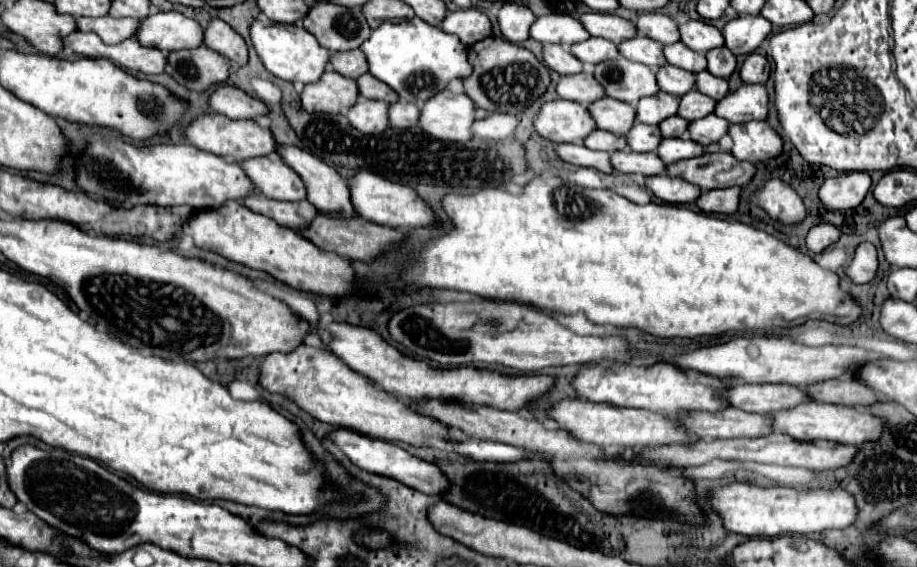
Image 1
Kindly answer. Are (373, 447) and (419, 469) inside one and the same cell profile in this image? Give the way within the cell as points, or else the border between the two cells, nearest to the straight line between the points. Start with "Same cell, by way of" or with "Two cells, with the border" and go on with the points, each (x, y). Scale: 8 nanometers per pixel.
Same cell, by way of (393, 466)

